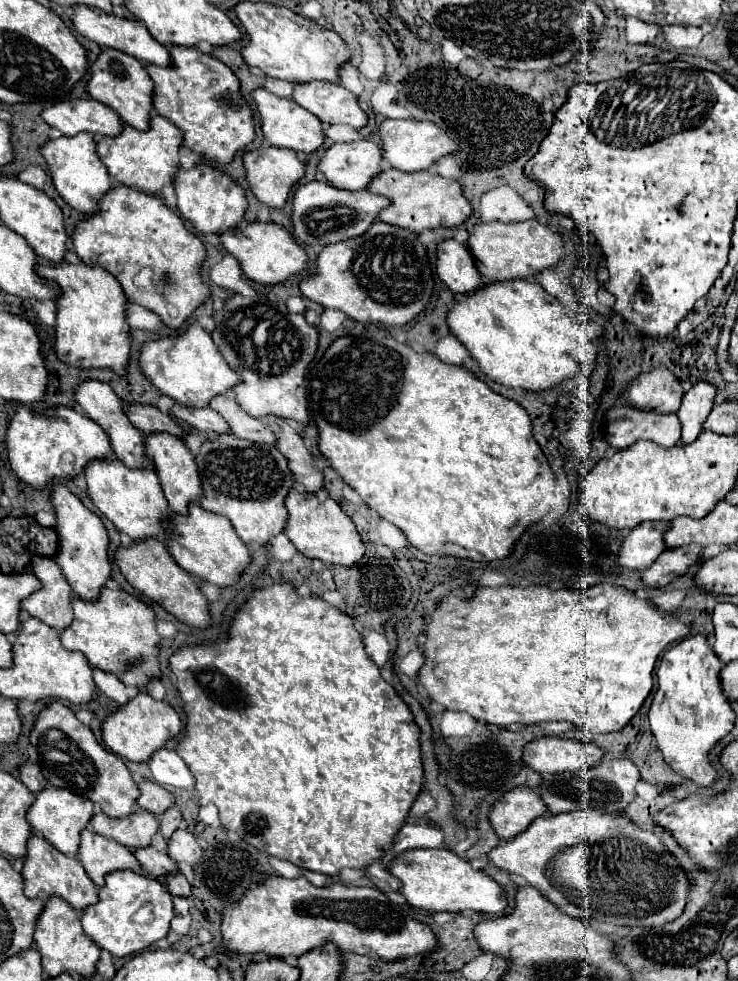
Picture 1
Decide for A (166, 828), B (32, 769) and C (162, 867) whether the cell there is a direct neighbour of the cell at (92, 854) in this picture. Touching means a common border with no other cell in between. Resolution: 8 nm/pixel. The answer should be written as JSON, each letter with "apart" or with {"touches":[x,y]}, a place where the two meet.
{"A":"apart","B":"apart","C":{"touches":[137,860]}}

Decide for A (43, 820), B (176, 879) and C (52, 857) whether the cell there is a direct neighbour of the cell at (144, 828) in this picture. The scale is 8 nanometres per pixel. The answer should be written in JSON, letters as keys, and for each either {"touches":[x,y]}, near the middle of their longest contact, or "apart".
{"A":{"touches":[91,817]},"B":"apart","C":"apart"}

